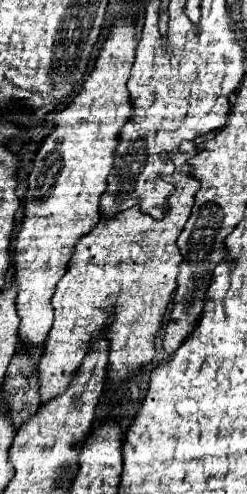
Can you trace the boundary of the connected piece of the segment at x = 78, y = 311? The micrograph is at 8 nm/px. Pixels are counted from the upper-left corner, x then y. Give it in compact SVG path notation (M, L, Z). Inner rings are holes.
M185 141L173 157L175 171L167 181L175 191L167 197L163 219L157 221L151 215L141 213L139 207L131 207L117 213L113 219L99 221L75 247L71 265L53 295L55 321L37 367L41 403L55 399L55 395L69 387L83 357L91 349L91 341L101 333L109 333L107 377L113 383L123 383L129 375L139 375L143 367L155 359L155 337L171 301L171 293L177 287L181 265L177 237L191 215L193 197L199 189L199 183L189 175L191 167L187 165L195 151L195 143Z

